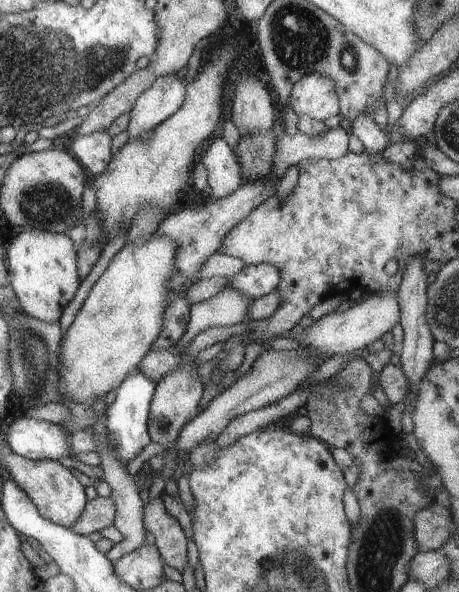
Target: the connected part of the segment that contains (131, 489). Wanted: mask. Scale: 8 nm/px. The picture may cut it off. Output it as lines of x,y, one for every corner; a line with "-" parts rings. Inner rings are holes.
105,397
96,398
91,403
94,412
96,413
96,420
93,427
94,441
96,442
96,452
100,458
100,467
103,470
103,478
106,483
112,488
112,500
114,500
114,508
116,508
115,518
113,525
120,530
120,533
124,538
120,543
115,543
114,546
103,554
114,563
120,556
129,554
134,550
138,550
140,546
143,546
146,541
146,530
144,528
144,504
140,499
138,484
136,484
136,477
129,474
127,470
127,463
120,460
120,456
116,454
116,448
112,448
108,444
108,428
106,428
106,413
108,412
108,406
105,404

